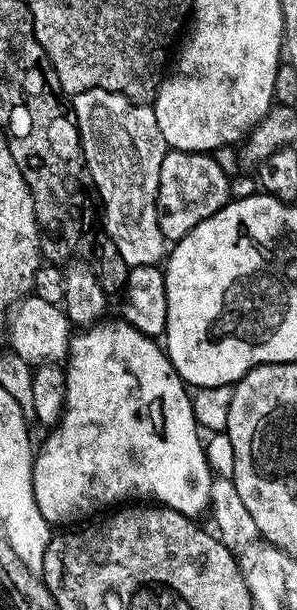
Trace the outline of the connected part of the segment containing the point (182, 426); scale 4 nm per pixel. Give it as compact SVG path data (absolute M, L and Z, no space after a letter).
M102 320L97 325L82 329L72 335L67 361L63 366L65 404L59 415L59 421L53 428L57 430L51 431L46 436L45 443L39 446L33 460L35 504L39 506L39 512L50 524L77 522L80 518L91 517L96 510L106 509L105 511L108 511L110 508L117 508L122 504L132 503L134 500L152 500L162 506L170 506L175 512L186 514L188 518L196 519L197 514L206 513L210 509L209 497L211 496L214 475L211 473L208 460L205 457L206 447L203 445L203 438L200 438L202 435L199 433L199 427L193 415L193 399L190 391L187 389L186 383L182 382L181 377L177 375L177 369L171 364L169 355L152 337L137 331L135 327L124 320L109 321Z

